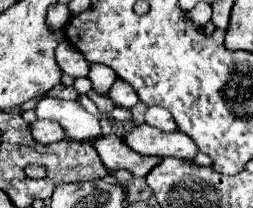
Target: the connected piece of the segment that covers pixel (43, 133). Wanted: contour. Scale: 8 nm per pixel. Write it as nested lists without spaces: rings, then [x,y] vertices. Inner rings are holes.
[[[39,119],[39,121],[31,123],[29,127],[31,127],[31,137],[33,137],[37,143],[49,145],[49,143],[55,143],[55,141],[61,141],[61,139],[63,139],[63,129],[61,129],[59,123],[55,123],[55,121]]]

